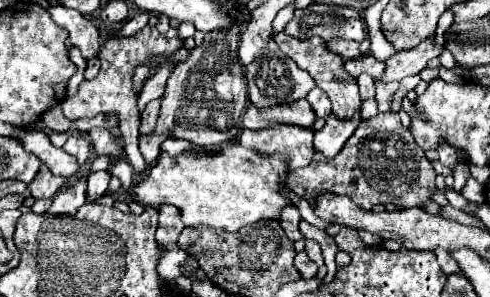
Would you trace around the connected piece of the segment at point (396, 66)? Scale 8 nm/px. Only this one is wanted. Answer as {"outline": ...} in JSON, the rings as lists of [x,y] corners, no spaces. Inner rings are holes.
{"outline":[[[431,38],[429,42],[423,42],[419,44],[419,48],[415,50],[409,50],[409,52],[397,52],[393,54],[391,58],[385,60],[385,76],[383,76],[383,82],[391,82],[391,80],[397,80],[401,82],[405,76],[413,76],[413,74],[419,74],[425,64],[439,56],[441,54],[441,48],[437,48],[435,44],[435,38]]]}

